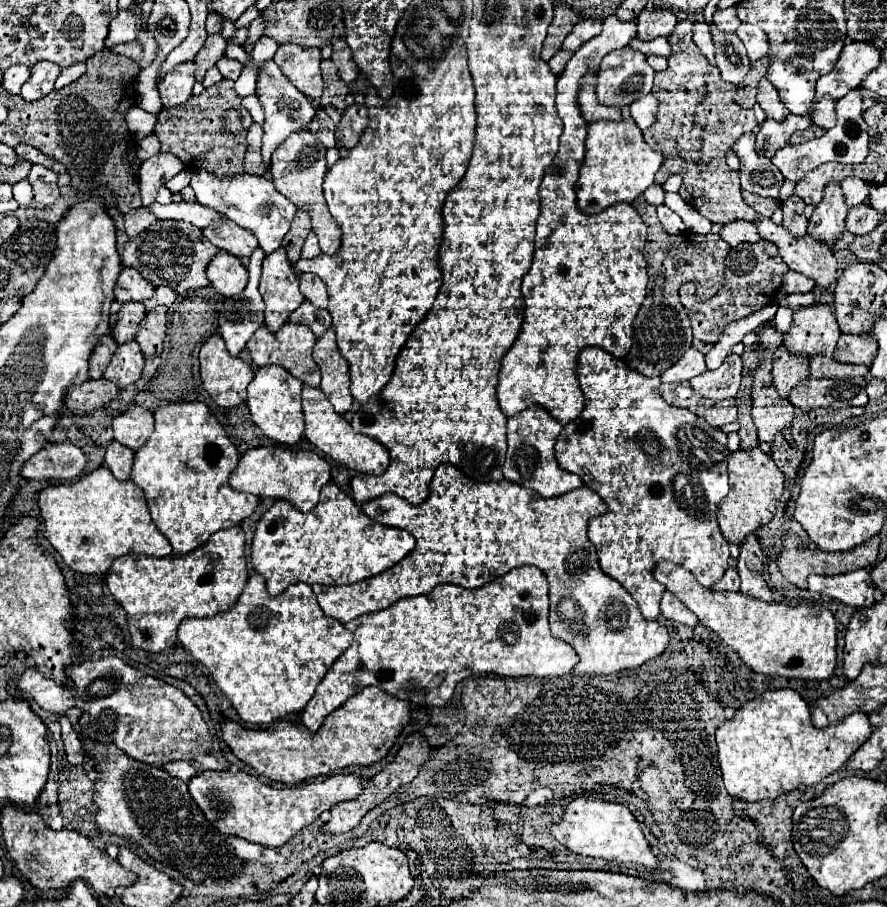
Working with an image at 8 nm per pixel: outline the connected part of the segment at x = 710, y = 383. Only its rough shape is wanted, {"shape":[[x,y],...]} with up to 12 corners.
{"shape":[[728,355],[714,371],[690,379],[706,399],[732,399],[740,389],[742,359]]}

